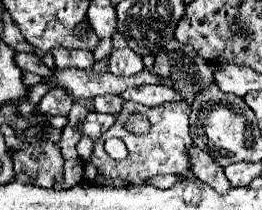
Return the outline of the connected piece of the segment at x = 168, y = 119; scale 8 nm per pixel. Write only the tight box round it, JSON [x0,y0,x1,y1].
[82,100,194,188]

